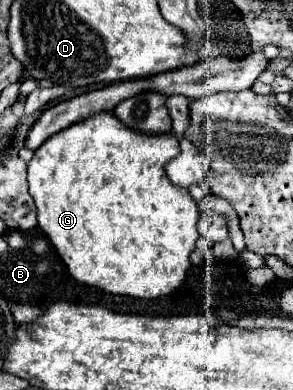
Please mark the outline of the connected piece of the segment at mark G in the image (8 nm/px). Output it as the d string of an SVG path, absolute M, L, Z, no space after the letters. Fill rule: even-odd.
M104 112L104 114L92 116L84 122L78 122L74 126L70 126L68 130L62 130L56 136L48 138L36 150L34 158L28 162L28 184L30 184L30 194L32 194L36 210L38 210L36 212L38 228L48 236L48 240L52 242L56 252L60 254L62 262L66 264L68 274L72 274L72 278L76 282L100 288L108 294L120 294L120 296L142 298L142 300L152 300L152 298L166 296L166 294L170 294L170 292L174 292L176 288L182 286L182 282L186 280L186 272L190 270L190 254L192 254L194 244L200 236L200 232L198 232L200 210L198 210L196 200L188 194L188 190L180 190L180 186L172 186L172 182L168 182L168 176L164 174L164 164L170 158L174 158L178 152L180 152L180 146L178 146L178 138L174 134L152 136L152 134L132 132L130 128L122 126L122 122L112 112Z

